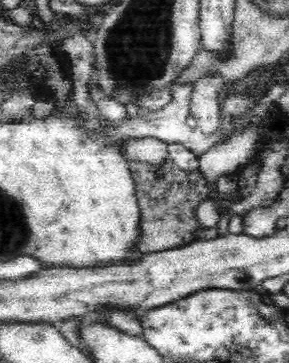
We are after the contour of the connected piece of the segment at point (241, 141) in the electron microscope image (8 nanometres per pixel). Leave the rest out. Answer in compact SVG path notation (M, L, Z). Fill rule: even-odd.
M250 130L234 136L227 144L212 146L198 156L200 176L206 184L208 195L216 195L216 181L234 171L240 163L246 163L246 155L252 151L256 134Z

